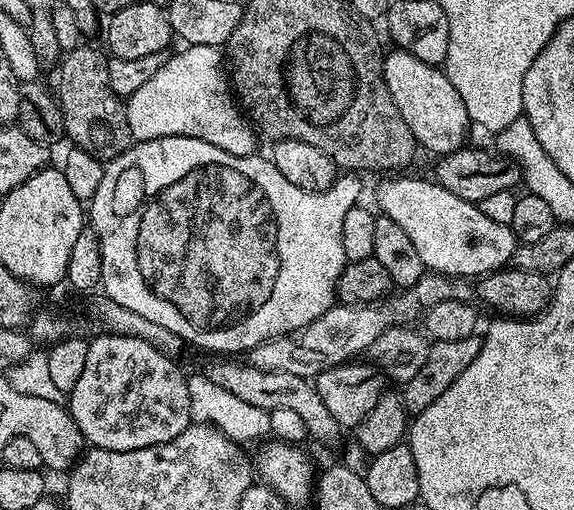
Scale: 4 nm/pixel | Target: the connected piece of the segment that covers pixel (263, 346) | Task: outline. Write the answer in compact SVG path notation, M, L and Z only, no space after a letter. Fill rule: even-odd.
M428 270L422 278L418 278L418 282L414 282L414 286L393 291L384 299L375 300L373 304L337 302L330 310L326 310L326 314L314 318L314 322L254 346L246 353L247 363L253 364L258 370L282 370L285 374L314 378L320 372L363 357L378 334L382 334L387 328L411 325L414 322L412 320L417 321L430 310L430 306L434 306L434 302L468 300L468 284L467 279Z

